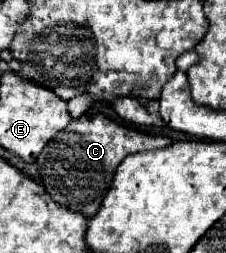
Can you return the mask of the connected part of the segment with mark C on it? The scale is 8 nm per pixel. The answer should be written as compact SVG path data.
M94 110L85 112L80 120L81 132L64 132L64 130L58 132L54 140L50 140L44 146L36 164L38 164L40 182L46 188L46 192L52 196L52 200L62 204L64 208L70 208L72 212L80 212L90 218L98 212L102 198L106 196L112 184L116 168L126 156L144 150L166 148L170 140L130 130Z

